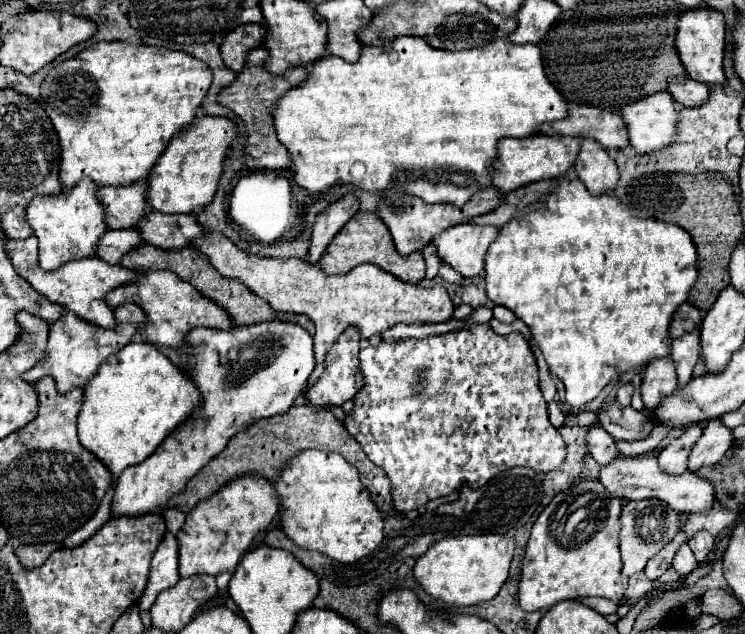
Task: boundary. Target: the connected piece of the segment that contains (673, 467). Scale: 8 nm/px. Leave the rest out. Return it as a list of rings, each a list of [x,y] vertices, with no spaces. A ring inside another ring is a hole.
[[[691,426],[687,432],[683,432],[681,438],[665,446],[659,452],[659,468],[663,468],[667,474],[675,474],[675,476],[683,474],[687,470],[687,458],[691,454],[691,448],[701,434],[703,434],[701,426]]]

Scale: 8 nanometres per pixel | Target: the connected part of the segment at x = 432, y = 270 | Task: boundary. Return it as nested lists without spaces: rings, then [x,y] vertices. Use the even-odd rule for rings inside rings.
[[[427,244],[425,248],[423,248],[423,258],[425,258],[425,264],[427,264],[427,274],[425,274],[425,278],[435,278],[437,276],[437,272],[439,272],[439,266],[441,266],[441,260],[439,260],[439,256],[437,256],[437,250],[431,246],[431,244]]]

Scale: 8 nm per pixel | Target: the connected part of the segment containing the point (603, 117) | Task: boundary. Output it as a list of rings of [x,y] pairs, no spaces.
[[[569,104],[569,112],[563,120],[549,124],[557,134],[573,138],[593,138],[609,150],[621,150],[627,146],[627,128],[619,114],[587,104]]]

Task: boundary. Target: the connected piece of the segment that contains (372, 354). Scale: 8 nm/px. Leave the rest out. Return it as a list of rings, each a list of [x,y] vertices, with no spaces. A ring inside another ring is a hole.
[[[471,324],[457,332],[429,336],[425,340],[399,340],[399,342],[379,342],[377,346],[365,346],[361,350],[361,372],[365,376],[365,386],[361,388],[361,394],[355,396],[355,414],[347,418],[345,428],[349,434],[359,442],[367,458],[385,470],[385,474],[391,480],[391,496],[393,496],[393,508],[397,512],[409,512],[417,510],[419,506],[427,504],[429,500],[447,496],[451,492],[459,492],[463,486],[469,488],[481,488],[487,484],[493,476],[497,476],[503,470],[509,470],[513,466],[527,466],[535,472],[551,472],[557,470],[567,454],[565,442],[557,428],[551,426],[547,416],[547,404],[543,400],[543,394],[539,390],[539,374],[537,374],[537,362],[535,356],[527,344],[527,340],[519,332],[511,332],[507,336],[499,336],[491,330],[489,324]]]

